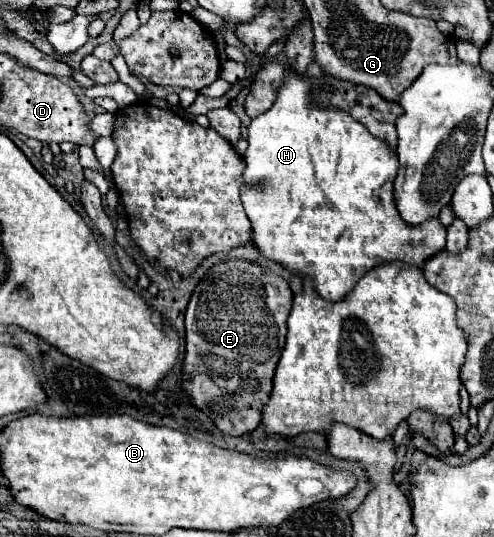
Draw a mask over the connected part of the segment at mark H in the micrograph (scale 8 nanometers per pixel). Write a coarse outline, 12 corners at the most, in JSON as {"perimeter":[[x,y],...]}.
{"perimeter":[[285,70],[247,126],[241,202],[267,260],[337,302],[421,266],[439,218],[399,158]]}

